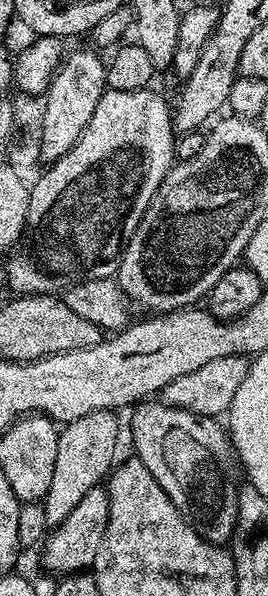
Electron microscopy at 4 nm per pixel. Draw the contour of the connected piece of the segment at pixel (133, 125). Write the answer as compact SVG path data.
M106 88L104 95L99 99L99 107L95 107L95 115L91 115L91 123L79 135L75 147L67 151L59 160L52 162L49 169L37 182L32 182L29 190L29 220L27 222L27 233L29 237L29 249L33 252L33 261L45 273L50 273L53 277L62 277L65 283L76 283L78 281L90 281L91 279L103 279L113 277L117 272L117 266L121 264L121 257L125 254L125 245L135 235L155 191L163 183L165 176L175 164L175 130L173 127L174 110L168 105L159 94L156 88L140 89L139 91L115 91Z

